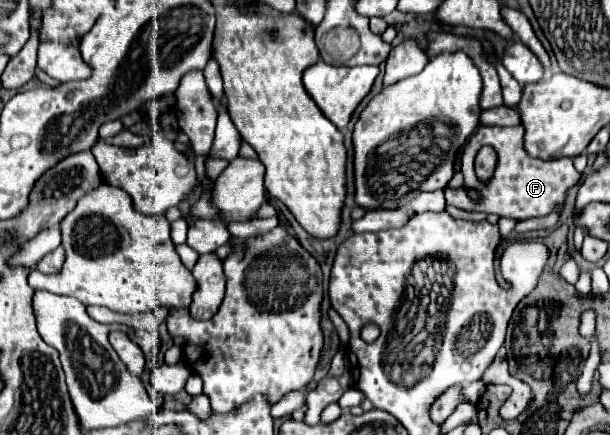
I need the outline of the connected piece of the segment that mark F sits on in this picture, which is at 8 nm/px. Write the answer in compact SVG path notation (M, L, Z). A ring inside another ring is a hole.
M523 125L479 127L477 133L471 137L471 141L467 141L467 145L461 151L461 171L465 175L463 187L457 187L457 189L447 187L445 189L447 203L455 205L459 209L467 209L467 211L485 211L485 213L497 213L499 217L513 217L517 221L561 211L565 205L567 191L581 179L581 175L577 173L577 169L573 167L573 159L569 159L569 157L543 161L543 159L535 159L535 157L527 155L527 151L523 147L523 135L525 135ZM483 145L495 147L495 151L499 155L495 175L487 185L479 183L479 179L475 175L475 167L473 167L475 155ZM469 189L475 189L479 193L479 199L471 199Z

